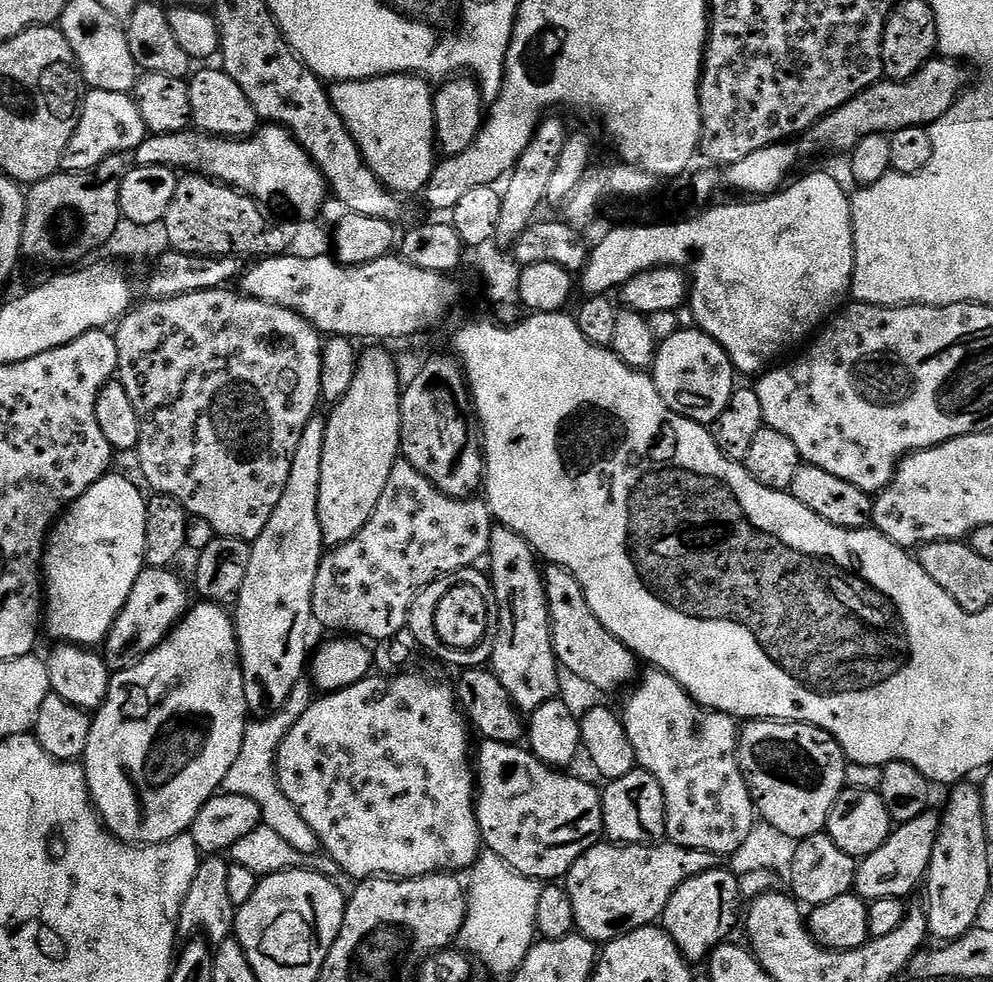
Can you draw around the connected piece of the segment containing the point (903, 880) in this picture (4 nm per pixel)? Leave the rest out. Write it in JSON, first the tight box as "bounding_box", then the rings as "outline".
{"bounding_box":[855,810,940,902],"outline":[[[929,810],[914,818],[910,822],[893,827],[892,833],[886,838],[886,842],[874,854],[863,857],[856,865],[855,895],[865,902],[871,902],[878,898],[898,898],[904,900],[916,887],[925,883],[930,866],[930,858],[934,854],[934,842],[940,829],[940,816],[935,811]]]}

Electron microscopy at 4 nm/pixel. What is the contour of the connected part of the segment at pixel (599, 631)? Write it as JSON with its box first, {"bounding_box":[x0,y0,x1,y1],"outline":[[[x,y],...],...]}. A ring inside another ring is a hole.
{"bounding_box":[543,564,638,692],"outline":[[[548,564],[543,574],[552,623],[552,645],[561,669],[568,671],[569,668],[578,679],[585,680],[600,692],[612,692],[623,684],[631,685],[638,676],[638,657],[621,640],[614,638],[602,622],[598,622],[586,602],[586,594],[578,578],[574,578],[568,568],[557,564]]]}

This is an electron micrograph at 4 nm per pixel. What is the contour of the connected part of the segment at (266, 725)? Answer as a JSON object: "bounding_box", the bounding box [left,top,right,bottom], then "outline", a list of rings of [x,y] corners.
{"bounding_box":[223,682,321,858],"outline":[[[301,682],[294,686],[294,690],[290,690],[290,698],[286,702],[286,706],[282,706],[282,710],[278,710],[278,714],[253,719],[242,738],[242,750],[238,750],[238,758],[234,761],[234,766],[230,766],[230,774],[226,774],[223,786],[223,791],[227,795],[250,798],[254,802],[258,802],[262,824],[278,833],[304,858],[317,855],[321,851],[321,846],[314,830],[310,830],[306,818],[302,818],[302,814],[298,814],[298,806],[294,806],[294,802],[290,802],[290,798],[286,798],[286,794],[282,794],[282,786],[276,777],[276,755],[286,734],[290,734],[290,730],[294,730],[294,722],[298,722],[298,718],[302,718],[302,714],[306,714],[313,699],[313,685]]]}

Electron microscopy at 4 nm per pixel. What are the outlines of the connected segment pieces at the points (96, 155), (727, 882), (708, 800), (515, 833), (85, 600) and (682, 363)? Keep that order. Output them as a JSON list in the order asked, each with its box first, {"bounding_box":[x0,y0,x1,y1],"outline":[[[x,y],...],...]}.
[{"bounding_box":[61,90,149,172],"outline":[[[92,90],[83,97],[76,129],[66,146],[66,154],[62,154],[61,169],[65,172],[89,172],[97,168],[106,158],[117,154],[132,154],[149,135],[148,127],[142,122],[142,114],[138,112],[135,99],[127,92],[111,92],[110,90]]]},{"bounding_box":[662,867,742,962],"outline":[[[727,867],[711,868],[709,872],[698,874],[678,890],[670,898],[662,917],[662,927],[670,934],[670,938],[678,946],[678,950],[689,962],[707,961],[715,948],[729,939],[732,927],[736,924],[736,915],[741,915],[742,895],[740,893],[740,876]]]},{"bounding_box":[622,667,758,857],"outline":[[[649,667],[647,671],[639,673],[638,683],[624,704],[622,719],[637,765],[654,774],[662,786],[667,839],[690,850],[731,857],[758,821],[756,806],[736,760],[740,741],[737,717],[702,707],[659,668]]]},{"bounding_box":[474,740,604,882],"outline":[[[484,740],[481,748],[474,752],[474,807],[476,817],[478,818],[478,831],[483,844],[487,851],[498,854],[498,858],[502,858],[502,862],[506,862],[518,874],[528,876],[532,880],[541,882],[556,882],[561,878],[567,877],[568,871],[574,866],[574,862],[578,862],[578,858],[582,858],[582,854],[586,854],[586,850],[590,850],[594,845],[601,843],[604,836],[604,798],[601,789],[595,788],[588,780],[583,780],[580,776],[567,776],[567,771],[554,768],[550,764],[543,764],[535,756],[531,750],[520,744],[503,744],[502,742],[494,742],[493,740]]]},{"bounding_box":[42,476,148,645],"outline":[[[103,476],[67,508],[49,532],[42,580],[46,585],[46,632],[48,628],[56,642],[103,645],[138,574],[144,571],[148,500],[137,484],[124,476]]]},{"bounding_box":[650,330,738,426],"outline":[[[701,330],[675,332],[657,347],[656,362],[650,369],[650,375],[656,381],[658,394],[678,414],[688,420],[710,426],[726,410],[732,393],[738,387],[738,372],[733,367],[727,350],[714,338]]]}]

